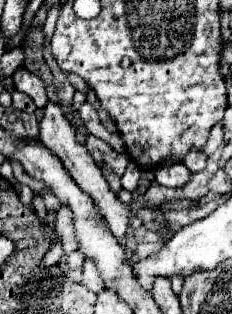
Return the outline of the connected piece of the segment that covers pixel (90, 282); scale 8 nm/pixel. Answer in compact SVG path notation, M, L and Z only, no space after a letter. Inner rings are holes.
M86 260L86 262L84 262L84 266L82 266L82 274L84 274L84 278L82 278L81 283L84 284L88 290L92 290L92 292L100 292L100 290L104 288L102 276L100 276L100 272L98 272L94 260Z

